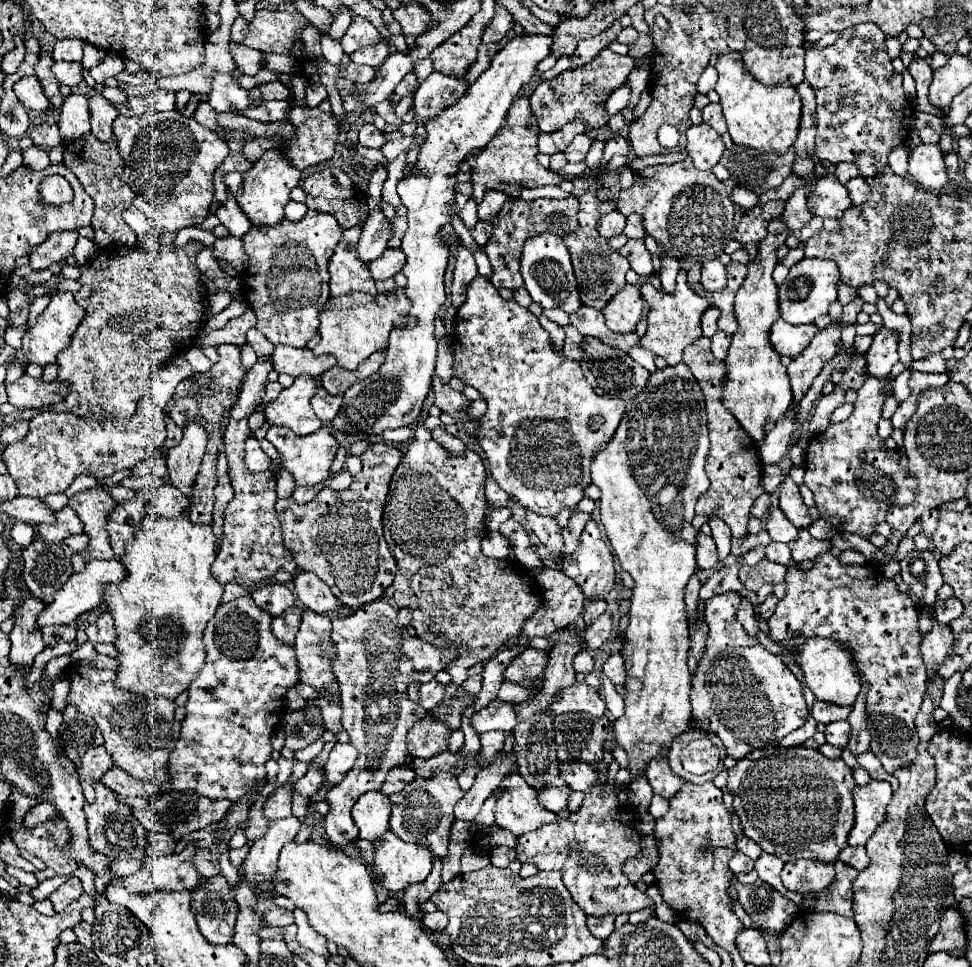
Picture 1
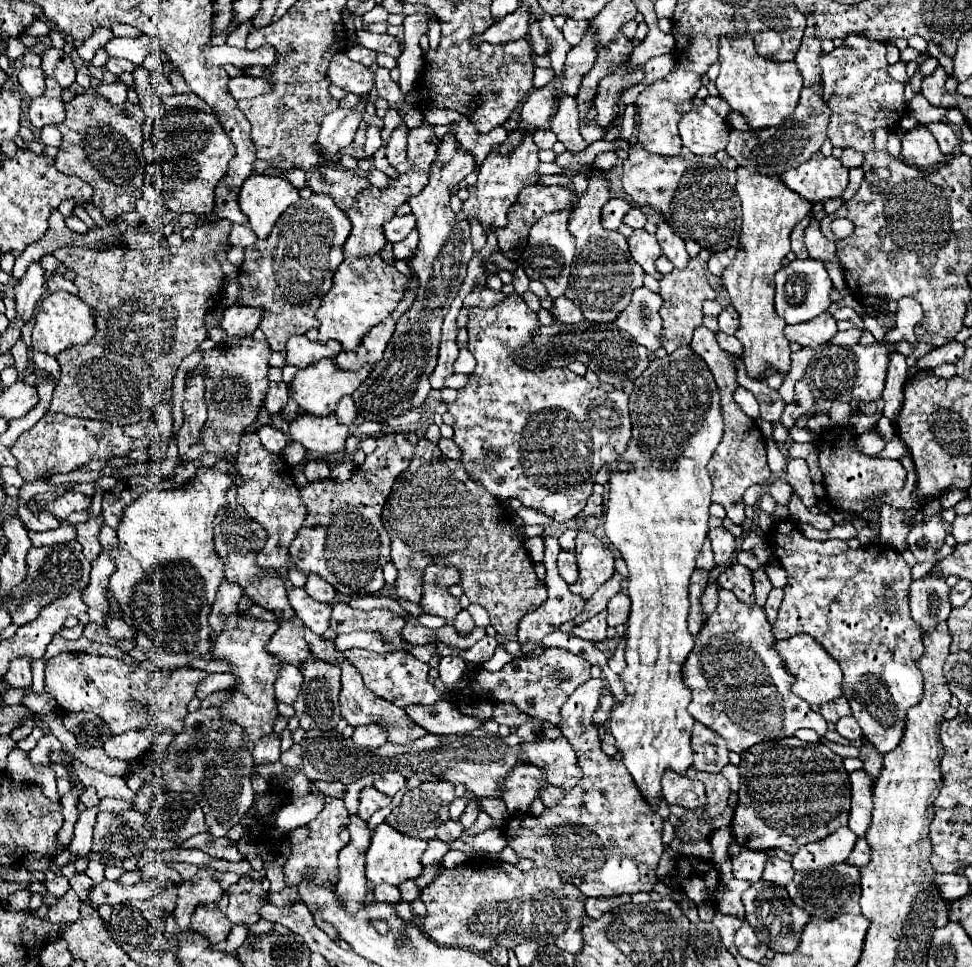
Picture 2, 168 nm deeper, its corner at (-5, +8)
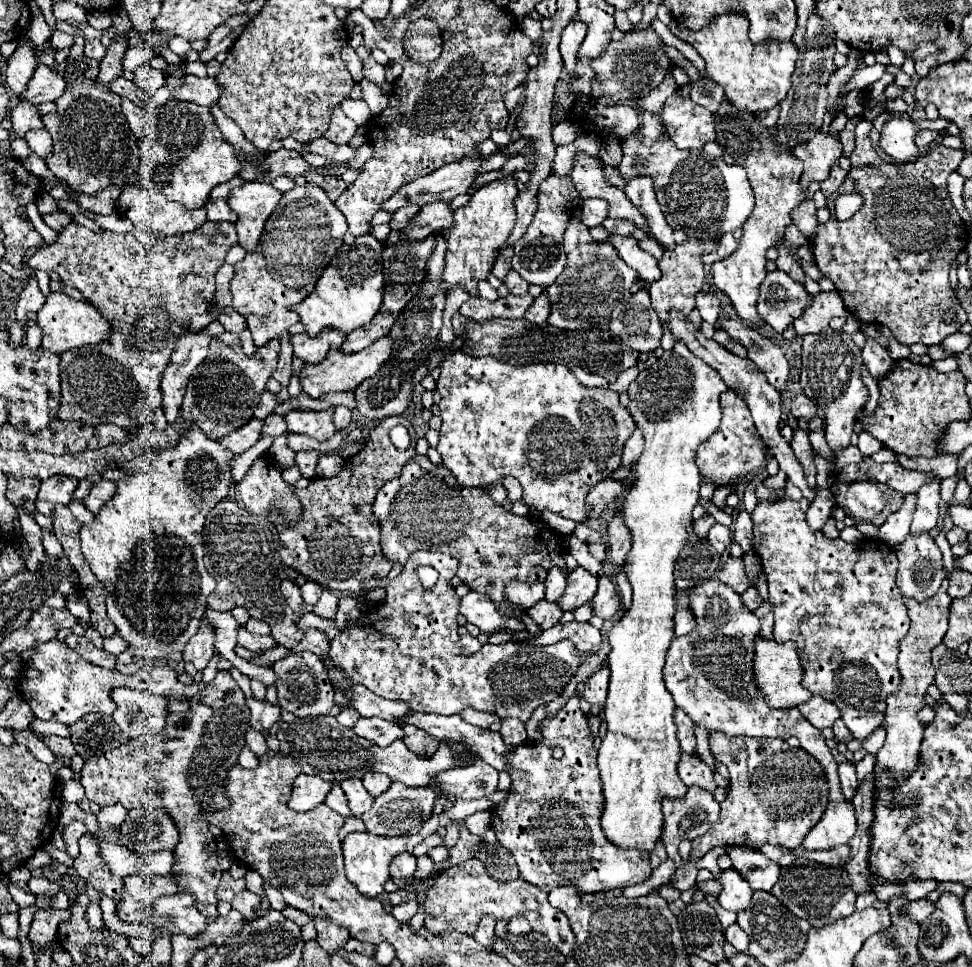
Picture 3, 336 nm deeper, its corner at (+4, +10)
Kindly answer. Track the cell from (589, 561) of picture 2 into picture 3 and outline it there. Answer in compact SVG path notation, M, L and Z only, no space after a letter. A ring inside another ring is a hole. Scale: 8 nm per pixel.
M576 568L568 574L568 586L564 596L558 600L562 610L576 610L578 606L590 602L596 594L598 580L584 568Z

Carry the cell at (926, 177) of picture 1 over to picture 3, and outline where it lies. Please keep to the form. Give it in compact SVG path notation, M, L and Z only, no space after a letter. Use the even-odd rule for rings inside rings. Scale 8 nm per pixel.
M894 116L880 130L878 146L894 160L894 162L910 162L918 156L918 148L914 144L916 124L908 118Z

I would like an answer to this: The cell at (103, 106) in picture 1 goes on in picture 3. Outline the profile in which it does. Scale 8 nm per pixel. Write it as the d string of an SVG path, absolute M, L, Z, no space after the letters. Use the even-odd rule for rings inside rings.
M118 38L114 40L108 50L106 50L106 56L100 60L100 74L98 74L98 82L102 86L108 86L112 80L120 78L124 68L122 68L122 58L124 58L124 52L128 50L128 40L126 38Z

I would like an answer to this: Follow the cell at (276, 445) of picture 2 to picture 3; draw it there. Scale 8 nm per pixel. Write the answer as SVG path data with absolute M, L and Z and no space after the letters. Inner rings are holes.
M270 414L266 420L264 420L264 426L262 426L262 436L280 436L288 432L288 426L286 426L286 420L284 416L278 416L278 414Z

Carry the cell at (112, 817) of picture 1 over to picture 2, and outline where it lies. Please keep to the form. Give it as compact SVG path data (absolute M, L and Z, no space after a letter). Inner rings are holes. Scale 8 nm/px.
M99 812L93 828L91 852L105 866L121 866L129 872L137 870L137 860L145 850L143 838L125 826L117 812Z

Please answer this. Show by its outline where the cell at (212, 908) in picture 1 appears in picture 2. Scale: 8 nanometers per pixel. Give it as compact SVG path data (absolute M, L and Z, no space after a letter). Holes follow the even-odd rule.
M199 904L193 914L191 926L193 930L207 936L211 944L227 940L227 934L231 930L229 918L219 910L217 904Z

